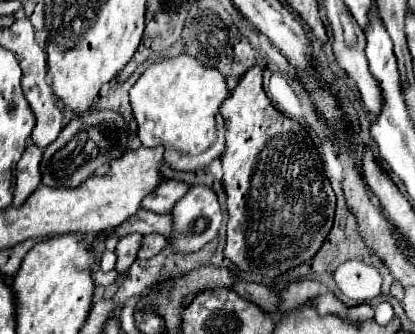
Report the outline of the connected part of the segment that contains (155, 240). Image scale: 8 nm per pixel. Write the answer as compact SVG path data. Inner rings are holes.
M150 233L142 237L140 249L138 249L138 259L150 259L158 255L166 247L166 237L160 233Z

